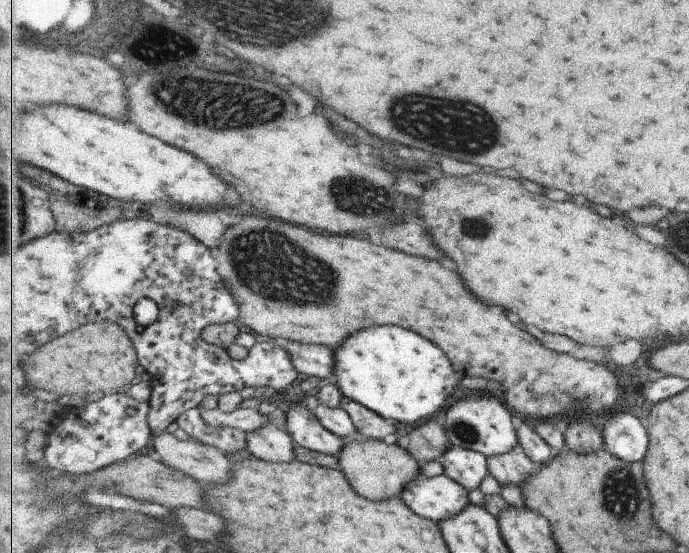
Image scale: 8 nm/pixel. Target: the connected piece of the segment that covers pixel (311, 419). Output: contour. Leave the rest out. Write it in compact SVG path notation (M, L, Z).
M287 407L284 413L288 419L286 428L301 447L337 457L348 443L343 437L325 428L314 412L306 407Z

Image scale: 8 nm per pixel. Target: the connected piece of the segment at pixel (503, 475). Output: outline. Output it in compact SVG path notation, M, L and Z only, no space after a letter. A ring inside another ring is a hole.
M519 444L512 452L488 460L490 474L503 486L514 484L521 488L521 485L540 472L540 466L529 459Z

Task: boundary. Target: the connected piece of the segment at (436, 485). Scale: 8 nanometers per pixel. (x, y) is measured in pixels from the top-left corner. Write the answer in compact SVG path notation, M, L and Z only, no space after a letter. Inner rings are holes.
M443 474L427 478L421 475L409 484L401 498L418 516L435 523L443 523L452 517L461 515L470 506L467 494L469 494L467 489L449 476Z

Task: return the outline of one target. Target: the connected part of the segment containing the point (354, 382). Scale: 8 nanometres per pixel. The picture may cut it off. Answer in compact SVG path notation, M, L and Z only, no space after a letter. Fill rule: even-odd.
M381 326L381 328L373 328L373 330L369 328L365 332L357 332L357 336L344 340L344 344L335 349L335 352L337 384L345 397L363 404L383 419L403 423L412 428L417 428L440 413L445 414L445 410L449 408L451 396L455 394L459 384L455 376L457 372L449 356L427 338L411 330L405 330L401 326Z

